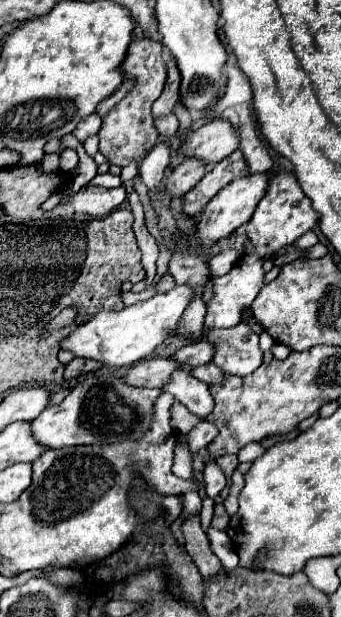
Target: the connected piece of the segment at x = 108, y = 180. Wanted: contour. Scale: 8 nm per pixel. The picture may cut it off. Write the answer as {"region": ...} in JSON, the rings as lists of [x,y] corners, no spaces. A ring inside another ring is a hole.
{"region":[[[106,173],[106,175],[96,175],[88,185],[104,185],[104,187],[118,187],[118,185],[122,185],[122,181],[120,181],[120,177],[114,177],[114,175],[110,175],[110,173]]]}

